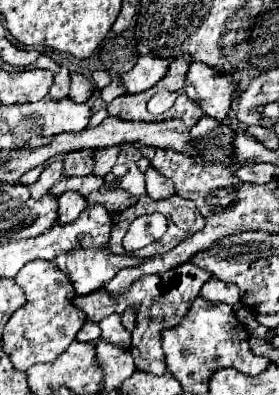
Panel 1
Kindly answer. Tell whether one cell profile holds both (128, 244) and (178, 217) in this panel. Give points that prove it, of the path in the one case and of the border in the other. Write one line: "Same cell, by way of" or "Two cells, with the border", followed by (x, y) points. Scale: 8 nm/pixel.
Two cells, with the border (147, 246), (162, 238), (168, 228), (166, 216), (161, 213), (154, 213)

